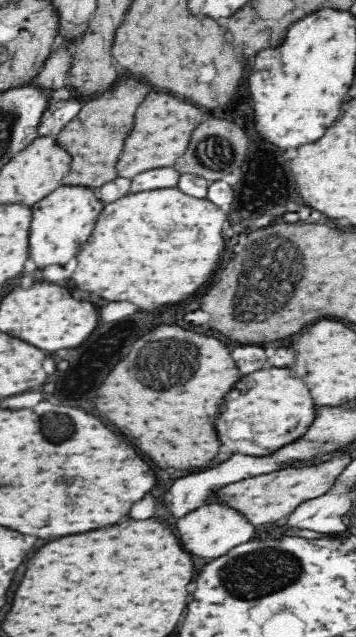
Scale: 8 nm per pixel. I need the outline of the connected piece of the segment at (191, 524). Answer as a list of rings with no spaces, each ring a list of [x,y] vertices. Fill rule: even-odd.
[[[209,495],[205,505],[201,505],[199,509],[195,509],[195,513],[187,513],[187,517],[177,521],[177,531],[181,537],[181,543],[185,545],[185,549],[193,555],[199,557],[209,557],[215,559],[219,557],[232,547],[245,543],[253,539],[255,535],[251,535],[253,527],[249,521],[245,521],[245,517],[241,517],[241,513],[225,507],[223,503],[217,501],[217,495]]]

